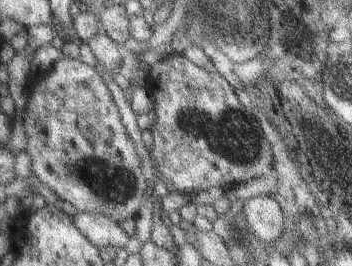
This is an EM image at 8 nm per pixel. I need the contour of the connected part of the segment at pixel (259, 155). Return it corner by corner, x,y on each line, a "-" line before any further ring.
167,52
161,60
150,64
145,77
155,112
154,125
149,129
152,133
152,147
148,152
168,192
190,194
208,188
227,190
248,179
272,176
270,141
264,137
256,119
238,102
232,87
218,73
208,73
196,67
181,53

